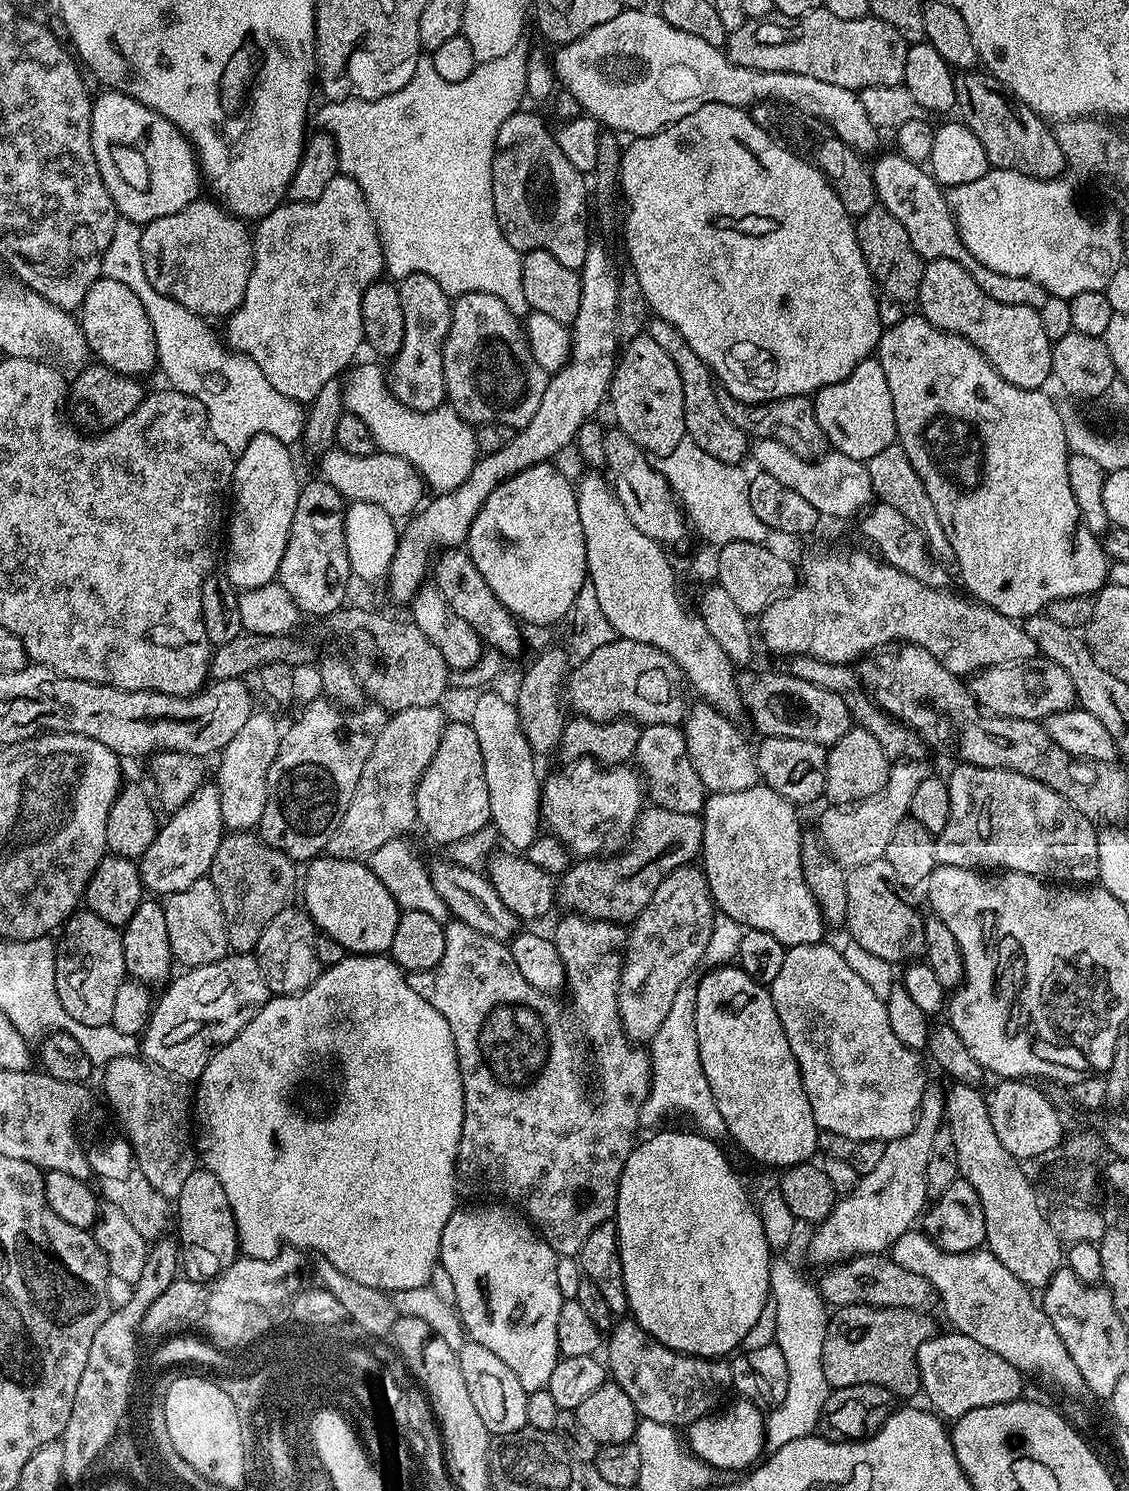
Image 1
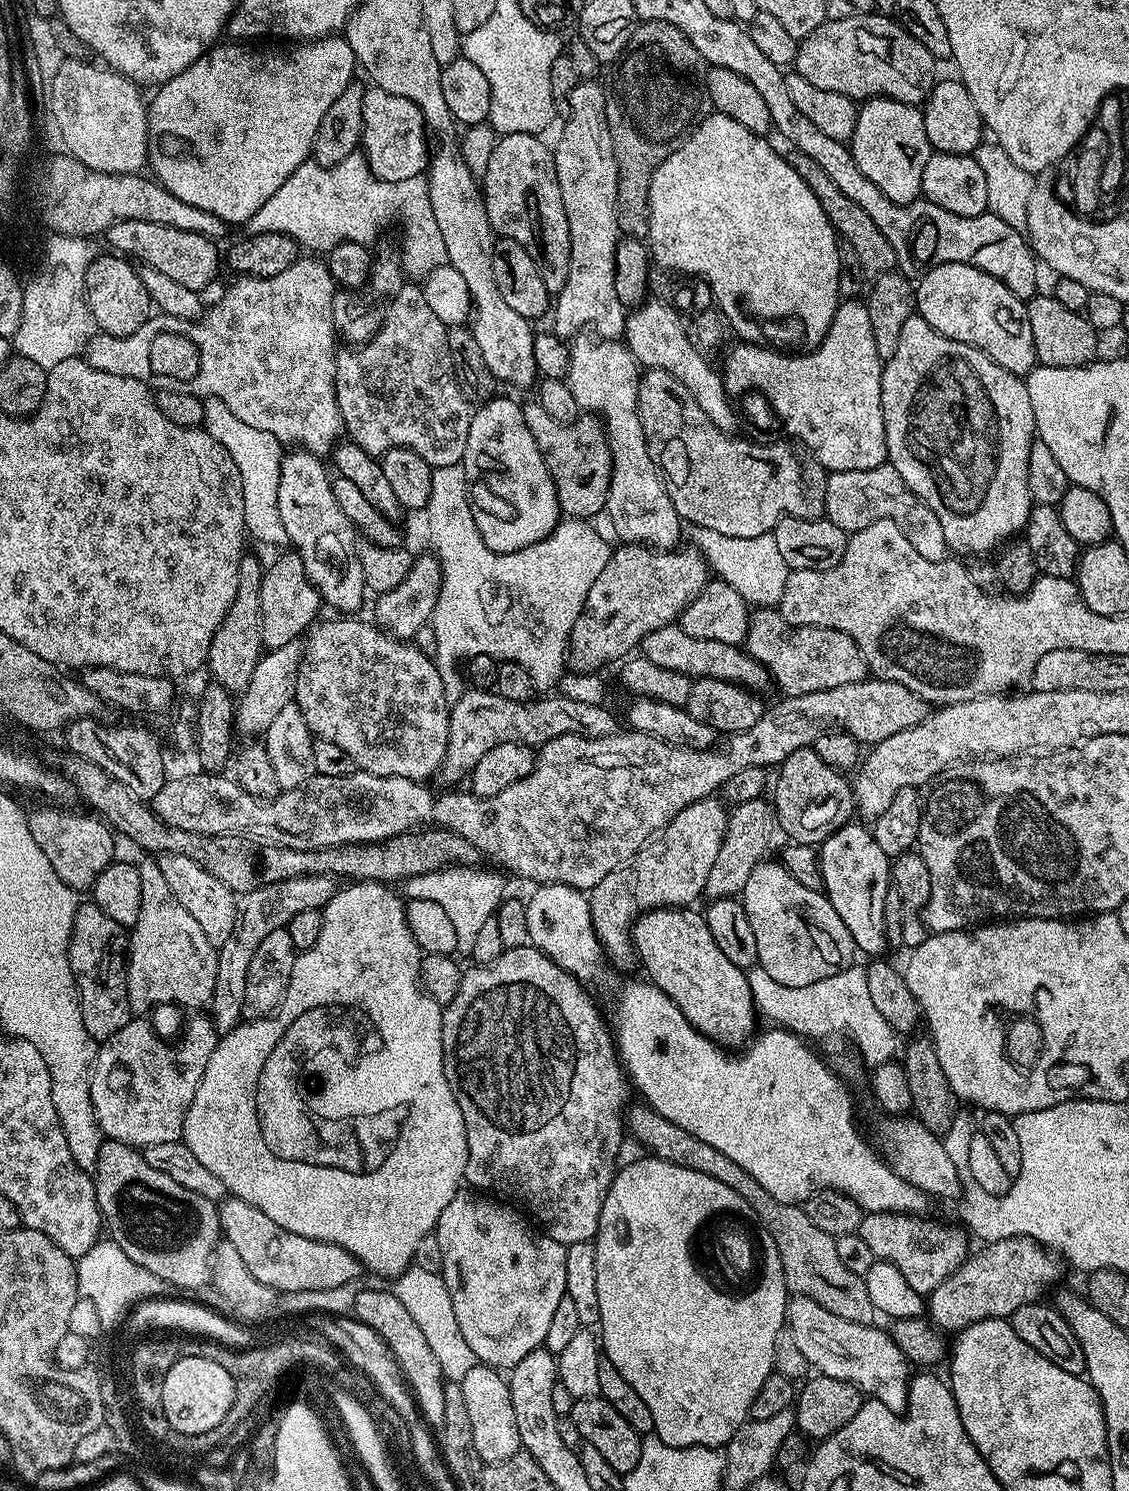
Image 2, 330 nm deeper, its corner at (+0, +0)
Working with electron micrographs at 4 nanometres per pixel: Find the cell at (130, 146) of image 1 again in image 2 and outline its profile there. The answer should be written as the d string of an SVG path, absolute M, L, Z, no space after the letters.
M340 34L324 36L321 40L292 42L288 44L289 48L256 48L260 46L253 46L248 42L224 43L220 42L209 48L190 66L186 66L182 74L170 78L155 89L156 97L148 104L148 164L156 183L170 190L174 198L182 198L182 202L190 202L190 206L198 206L198 210L206 210L206 214L222 218L225 225L244 226L251 216L258 214L258 210L266 206L266 202L274 195L274 190L278 190L278 186L282 186L282 182L286 182L286 178L290 178L294 170L298 170L298 166L302 166L311 157L314 134L318 134L318 122L322 122L326 110L334 106L338 94L342 94L342 90L346 90L354 82L355 76L352 75L358 72L358 65L354 50L350 50L347 39Z

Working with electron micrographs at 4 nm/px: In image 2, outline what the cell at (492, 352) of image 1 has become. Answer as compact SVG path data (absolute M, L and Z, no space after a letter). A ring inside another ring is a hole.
M535 402L523 405L526 430L530 430L542 458L554 478L554 490L561 513L573 520L588 520L605 511L610 490L612 452L608 448L608 436L603 423L595 415L588 414L575 424L554 422L546 410ZM585 419L585 420L584 420Z

